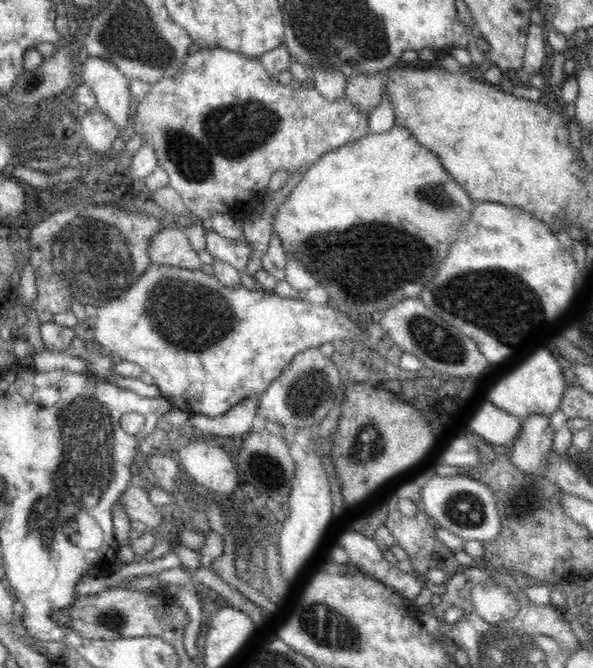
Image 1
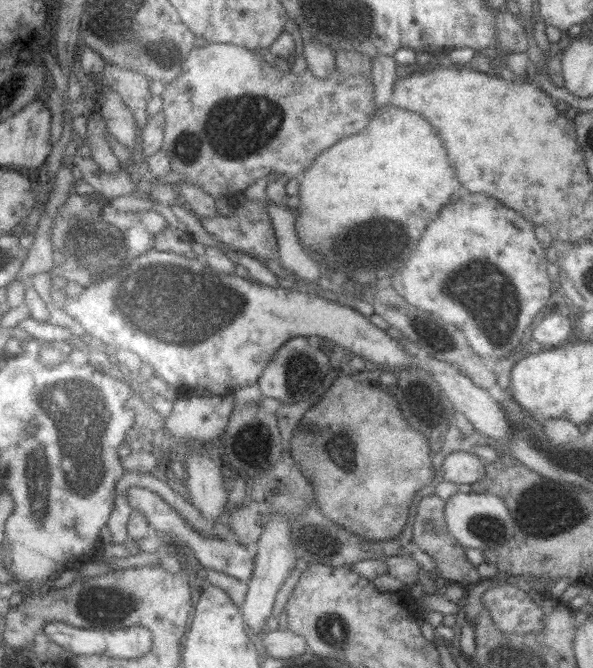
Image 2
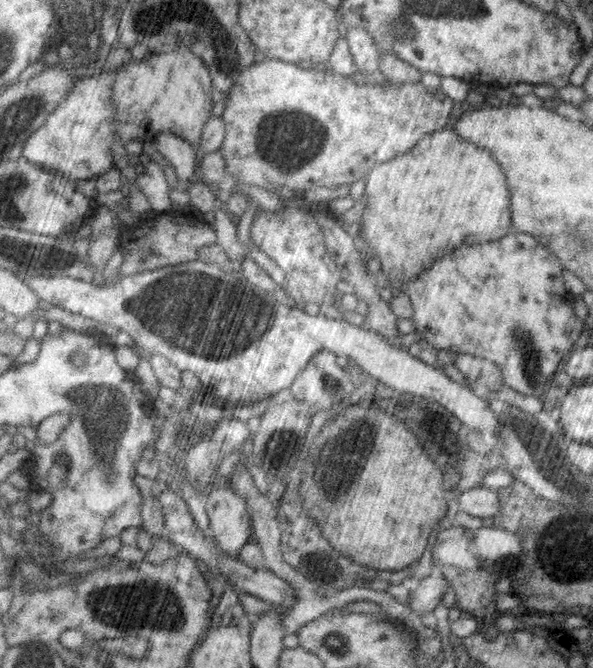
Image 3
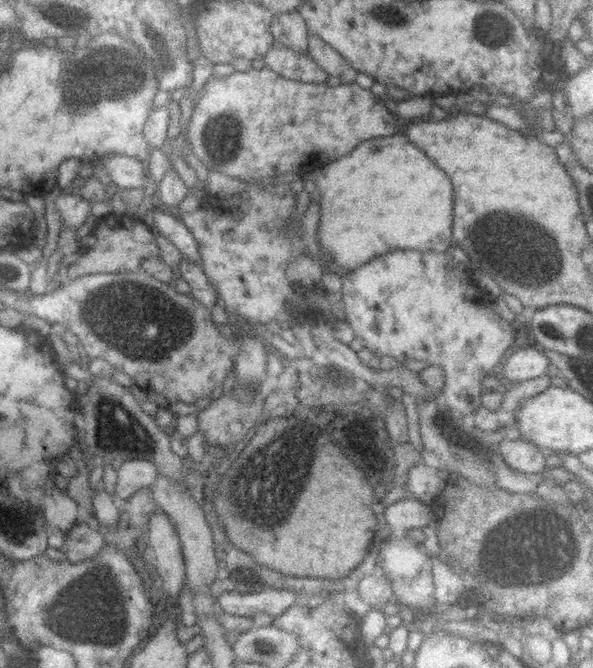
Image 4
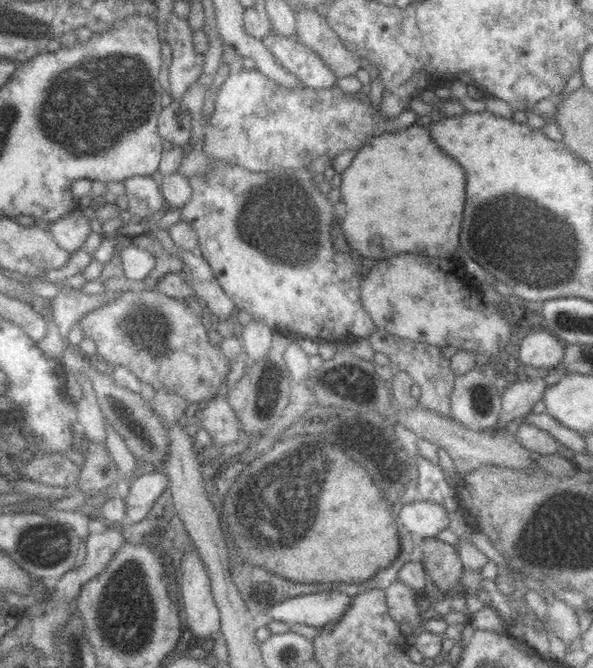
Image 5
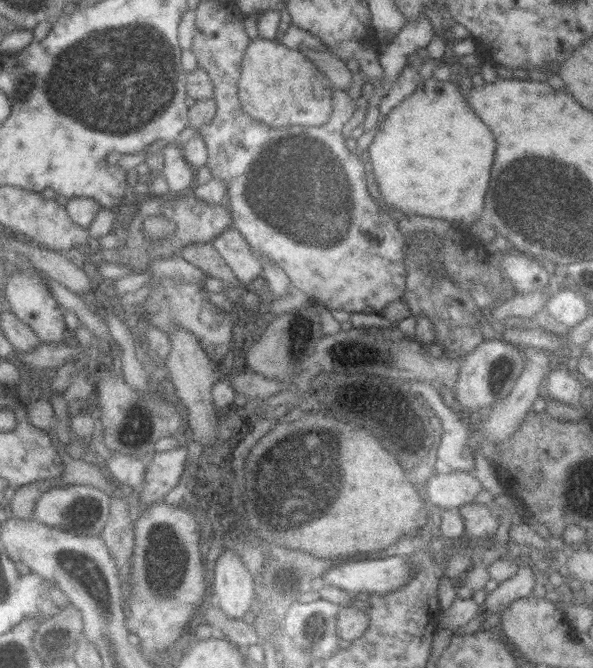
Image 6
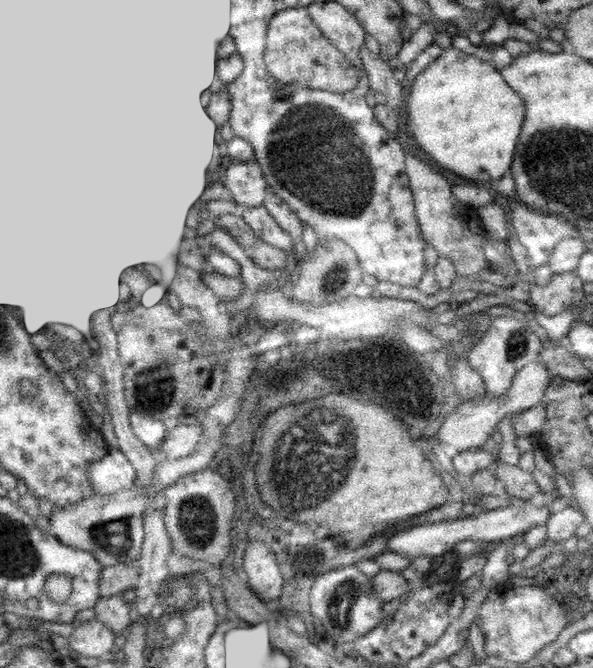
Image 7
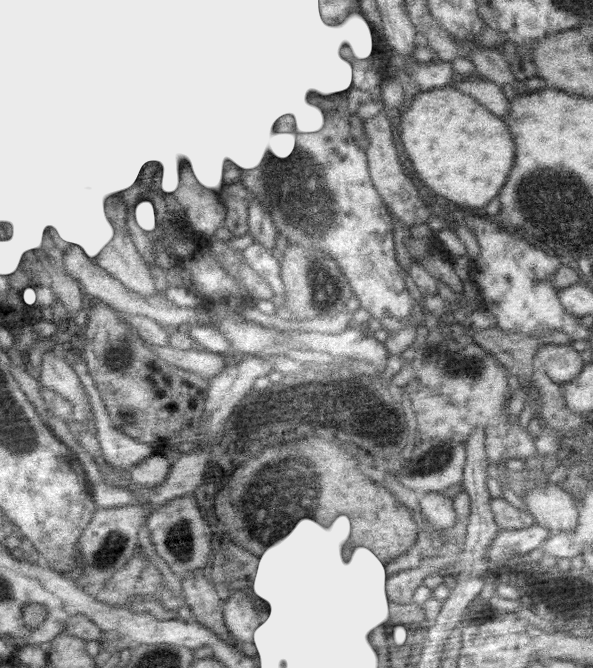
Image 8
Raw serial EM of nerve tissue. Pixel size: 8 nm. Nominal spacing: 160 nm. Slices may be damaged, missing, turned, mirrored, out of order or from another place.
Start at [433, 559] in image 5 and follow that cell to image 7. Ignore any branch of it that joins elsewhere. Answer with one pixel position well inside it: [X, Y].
[517, 483]

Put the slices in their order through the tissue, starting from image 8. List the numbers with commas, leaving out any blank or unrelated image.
8, 7, 6, 5, 4, 3, 2, 1

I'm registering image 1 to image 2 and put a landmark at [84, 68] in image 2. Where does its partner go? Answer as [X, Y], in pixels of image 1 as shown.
[87, 70]

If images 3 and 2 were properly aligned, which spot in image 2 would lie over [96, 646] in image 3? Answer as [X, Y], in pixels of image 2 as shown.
[88, 641]

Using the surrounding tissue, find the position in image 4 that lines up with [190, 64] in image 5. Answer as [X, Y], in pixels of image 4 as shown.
[194, 55]

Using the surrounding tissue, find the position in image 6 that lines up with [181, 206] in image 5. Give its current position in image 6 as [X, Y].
[202, 175]

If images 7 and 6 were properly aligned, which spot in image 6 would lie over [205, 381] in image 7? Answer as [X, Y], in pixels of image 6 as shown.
[182, 411]

